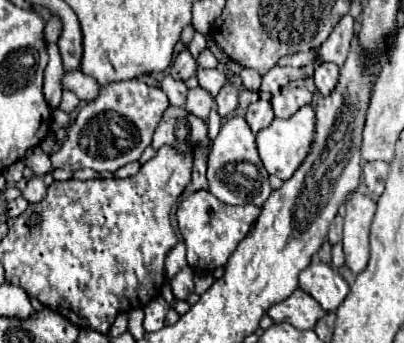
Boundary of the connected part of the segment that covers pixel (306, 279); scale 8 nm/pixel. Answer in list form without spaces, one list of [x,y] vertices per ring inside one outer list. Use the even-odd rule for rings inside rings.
[[[314,259],[308,269],[300,273],[300,289],[312,295],[324,311],[336,311],[350,291],[348,283],[334,273],[330,265],[318,259]]]

